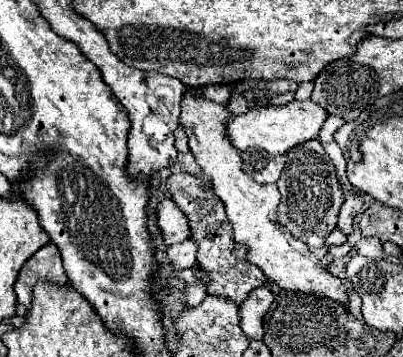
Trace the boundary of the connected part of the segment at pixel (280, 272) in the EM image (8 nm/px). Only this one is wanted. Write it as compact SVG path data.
M187 93L183 97L181 123L185 125L185 131L189 137L189 149L193 151L203 173L211 179L217 197L221 197L221 201L225 203L227 217L233 225L235 241L249 247L247 261L257 265L265 273L265 277L277 283L283 291L333 299L335 303L349 309L345 283L339 277L335 277L321 263L321 259L309 251L309 247L303 241L295 239L285 227L281 227L275 221L275 211L281 199L277 185L261 185L243 173L241 153L229 143L223 129L227 123L227 117L231 117L231 113L225 109L225 105L217 105L203 97L195 99L193 93Z

